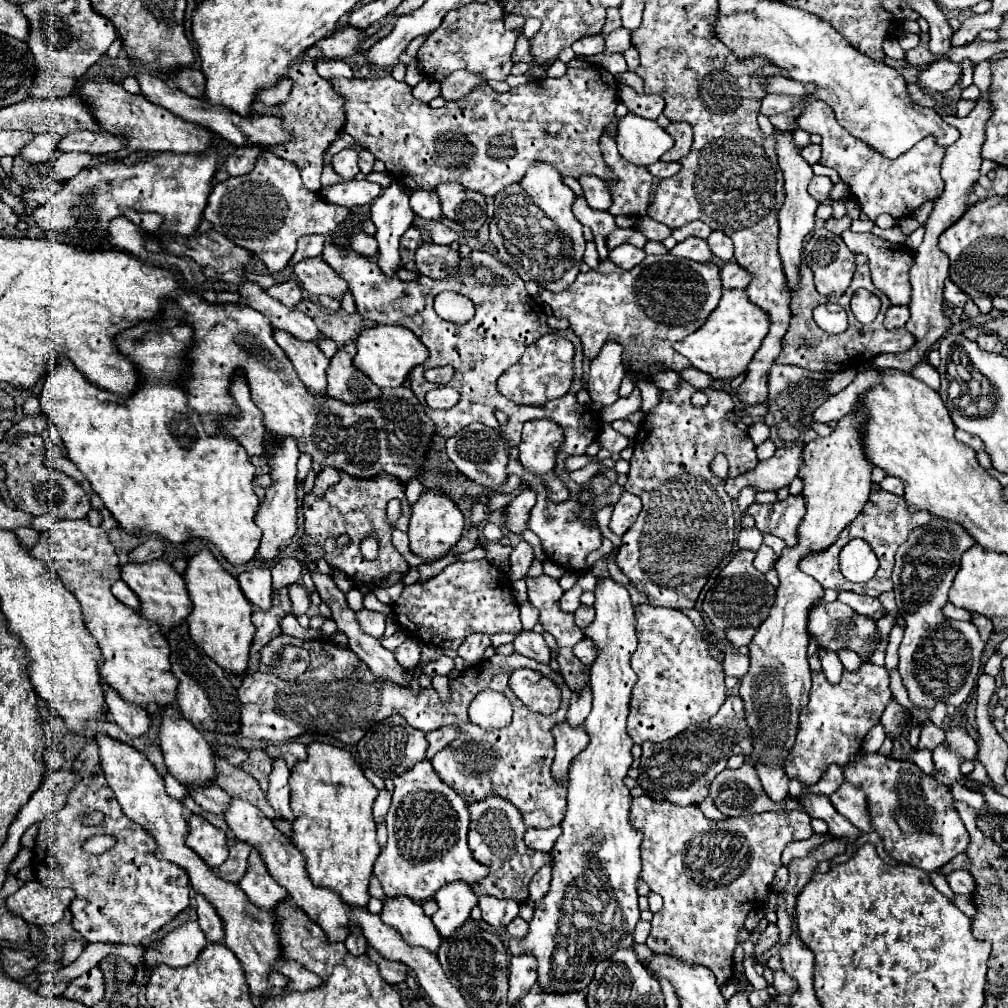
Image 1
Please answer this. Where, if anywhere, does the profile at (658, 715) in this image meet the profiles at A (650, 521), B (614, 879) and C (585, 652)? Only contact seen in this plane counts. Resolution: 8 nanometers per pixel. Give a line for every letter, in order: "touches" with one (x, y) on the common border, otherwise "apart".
A: touches (662, 606)
B: touches (636, 677)
C: apart

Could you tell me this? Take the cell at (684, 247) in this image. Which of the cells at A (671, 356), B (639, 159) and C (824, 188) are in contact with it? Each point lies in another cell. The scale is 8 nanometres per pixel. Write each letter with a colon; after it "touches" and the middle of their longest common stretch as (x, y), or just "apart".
A: touches (690, 259)
B: apart
C: apart

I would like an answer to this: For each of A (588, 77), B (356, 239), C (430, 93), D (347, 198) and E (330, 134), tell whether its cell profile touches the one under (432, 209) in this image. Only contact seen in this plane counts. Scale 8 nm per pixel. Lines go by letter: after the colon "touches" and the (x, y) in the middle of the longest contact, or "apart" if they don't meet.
A: touches (423, 189)
B: apart
C: apart
D: apart
E: apart

